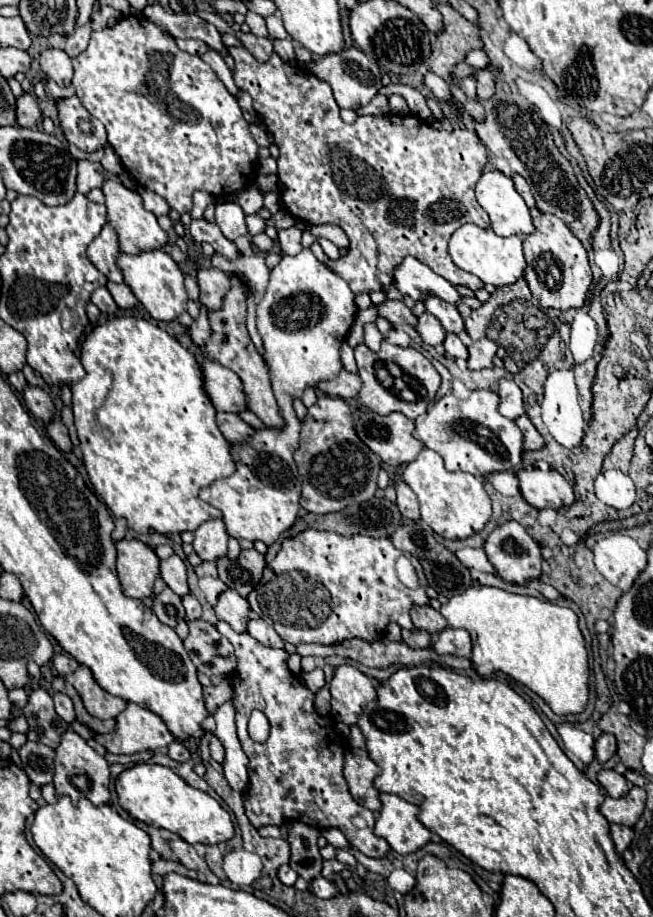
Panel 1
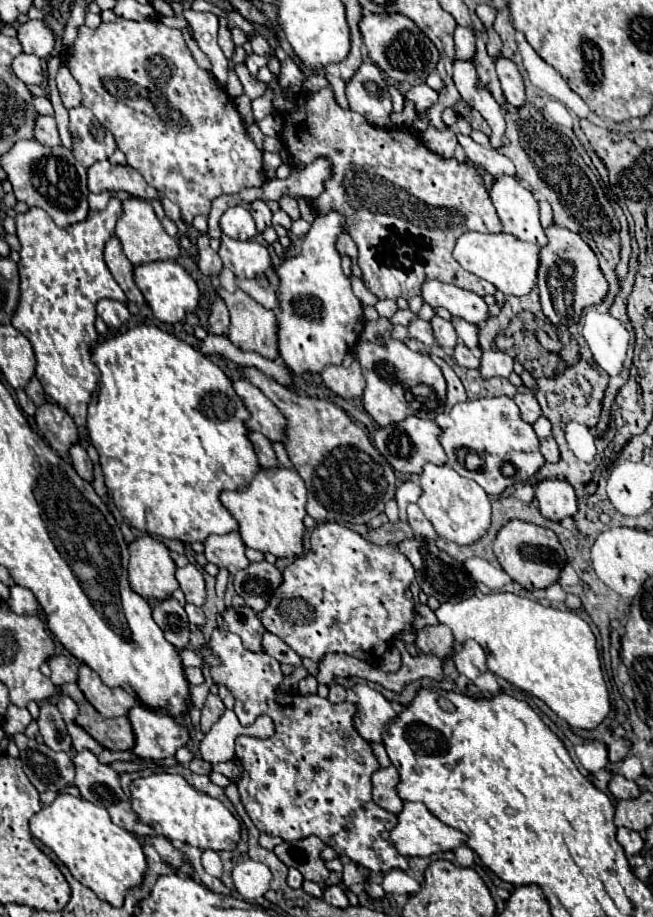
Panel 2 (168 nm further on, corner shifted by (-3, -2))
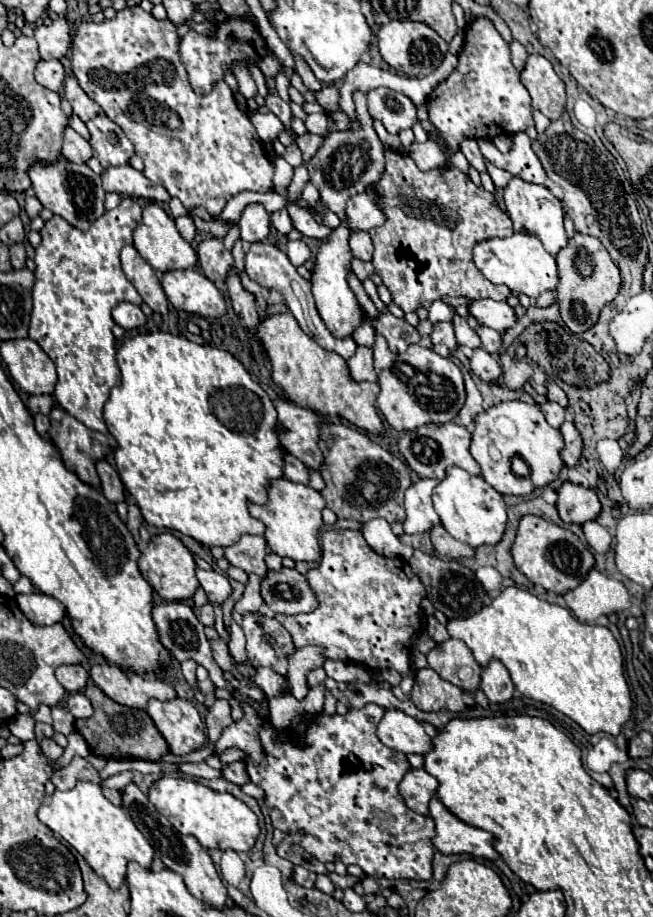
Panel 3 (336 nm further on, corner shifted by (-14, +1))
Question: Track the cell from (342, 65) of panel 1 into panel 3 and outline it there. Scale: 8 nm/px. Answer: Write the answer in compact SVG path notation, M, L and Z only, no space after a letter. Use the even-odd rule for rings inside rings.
M376 88L366 94L368 112L380 120L390 134L398 134L416 124L416 106L410 98L390 88Z

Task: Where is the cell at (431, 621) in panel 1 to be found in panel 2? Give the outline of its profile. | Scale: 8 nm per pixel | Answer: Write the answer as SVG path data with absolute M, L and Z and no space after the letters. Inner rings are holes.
M443 623L427 625L427 627L417 631L415 645L423 653L433 653L437 657L447 657L453 651L453 633Z

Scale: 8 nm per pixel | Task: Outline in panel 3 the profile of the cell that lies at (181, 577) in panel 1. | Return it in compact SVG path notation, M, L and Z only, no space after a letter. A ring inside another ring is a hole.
M198 568L196 574L198 574L198 580L200 580L200 586L206 590L208 600L212 604L214 602L222 604L232 594L232 586L230 586L230 582L224 574L218 574L214 570L208 572L208 570L202 570L202 568Z

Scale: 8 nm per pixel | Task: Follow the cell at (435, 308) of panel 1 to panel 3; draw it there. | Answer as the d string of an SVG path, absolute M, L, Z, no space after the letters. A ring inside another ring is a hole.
M482 326L476 332L478 332L480 340L482 340L484 350L488 350L492 356L496 356L500 352L500 346L502 346L502 334L496 332L496 330L492 330L492 328L486 328L486 326Z

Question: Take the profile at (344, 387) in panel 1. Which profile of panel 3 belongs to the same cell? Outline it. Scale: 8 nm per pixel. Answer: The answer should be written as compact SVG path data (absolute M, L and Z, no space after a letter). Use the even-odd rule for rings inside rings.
M358 346L354 356L348 360L348 368L350 368L350 374L356 382L374 382L376 380L376 372L374 372L374 366L372 366L372 348L366 348L366 346Z

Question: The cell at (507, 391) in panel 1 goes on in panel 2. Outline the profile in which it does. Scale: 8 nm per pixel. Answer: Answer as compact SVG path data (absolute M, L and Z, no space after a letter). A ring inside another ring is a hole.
M529 391L527 393L517 393L513 397L513 401L517 403L523 421L533 423L533 421L537 421L537 417L541 417L541 407L539 407L539 403L537 403L533 393L529 393Z

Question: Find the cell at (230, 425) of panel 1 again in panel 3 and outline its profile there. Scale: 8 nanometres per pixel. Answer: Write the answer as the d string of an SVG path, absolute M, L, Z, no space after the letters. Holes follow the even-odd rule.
M286 454L284 456L284 476L290 480L290 482L296 482L296 484L308 484L310 480L310 472L308 468L298 460L294 458L292 454Z

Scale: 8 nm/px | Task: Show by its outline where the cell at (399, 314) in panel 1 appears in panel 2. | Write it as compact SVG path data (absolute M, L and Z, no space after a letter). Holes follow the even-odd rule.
M413 319L413 321L407 325L407 329L409 329L409 335L411 335L413 339L417 339L417 341L421 341L421 343L425 343L425 345L433 345L433 343L435 343L435 339L433 339L433 329L431 329L431 325L429 325L427 321Z

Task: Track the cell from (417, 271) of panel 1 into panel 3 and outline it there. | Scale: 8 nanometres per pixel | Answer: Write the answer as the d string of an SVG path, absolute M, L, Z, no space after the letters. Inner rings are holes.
M474 300L470 304L470 312L474 318L478 318L480 324L494 328L498 332L504 332L516 324L516 314L506 302L496 300Z

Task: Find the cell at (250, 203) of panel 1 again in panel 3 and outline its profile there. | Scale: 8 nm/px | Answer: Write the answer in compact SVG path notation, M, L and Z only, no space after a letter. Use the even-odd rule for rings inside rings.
M286 210L274 212L274 214L272 214L272 224L274 224L274 228L276 228L280 234L290 234L290 232L294 230L292 220L290 220L290 216L288 216Z

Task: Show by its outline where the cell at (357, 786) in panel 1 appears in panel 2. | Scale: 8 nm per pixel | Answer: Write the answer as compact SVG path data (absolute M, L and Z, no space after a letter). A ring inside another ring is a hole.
M393 765L389 767L381 767L371 775L371 783L373 783L373 801L383 807L389 813L399 813L403 801L397 797L395 785L397 785L397 769L393 769Z

